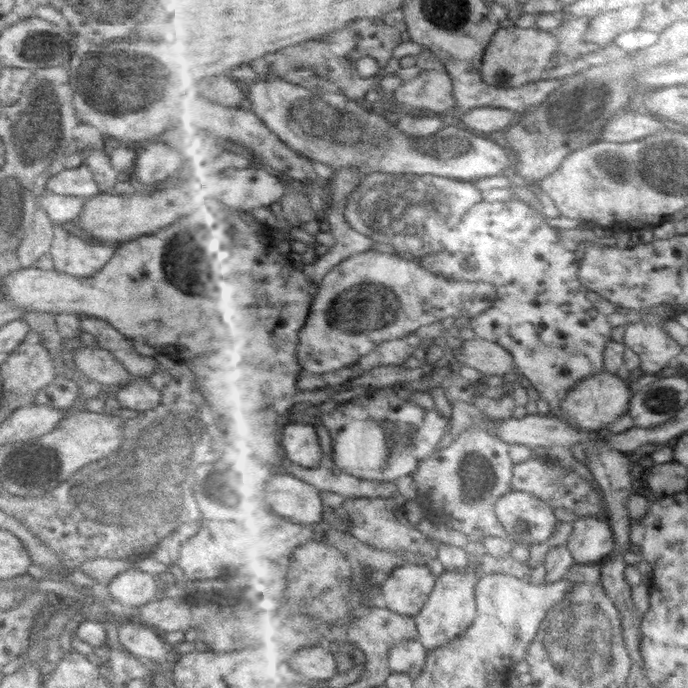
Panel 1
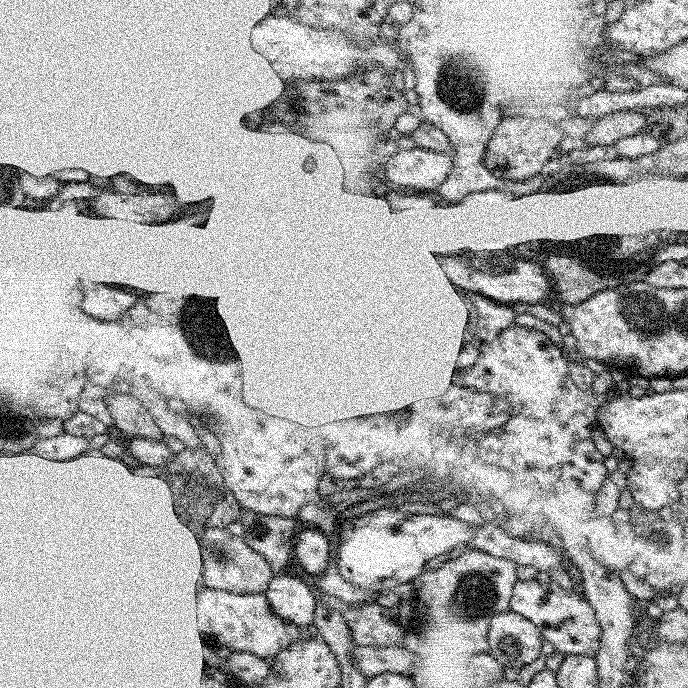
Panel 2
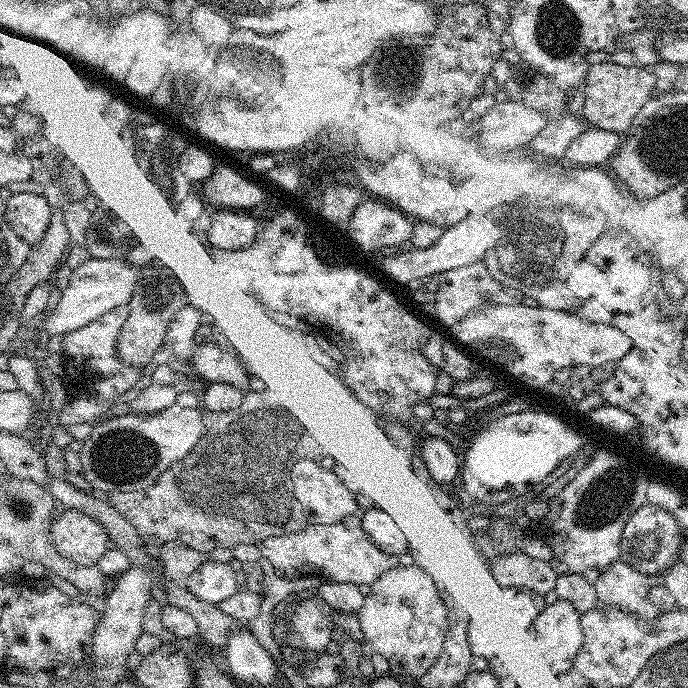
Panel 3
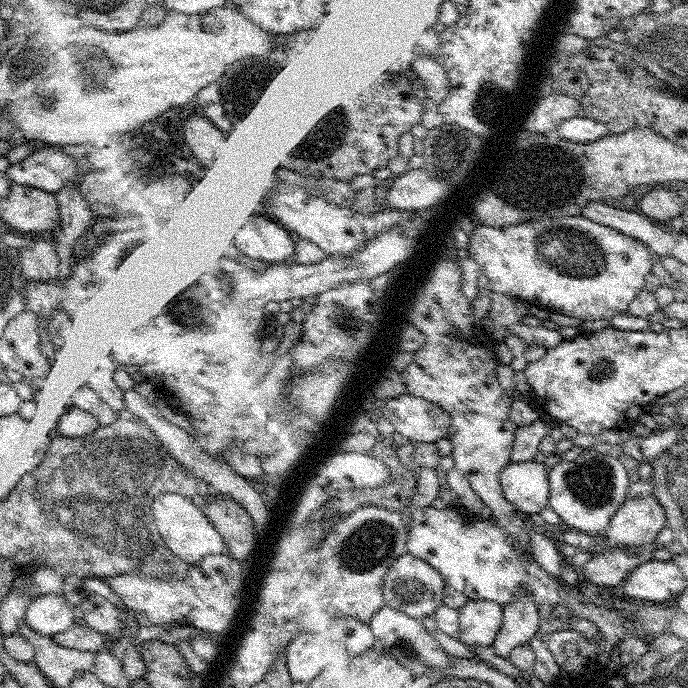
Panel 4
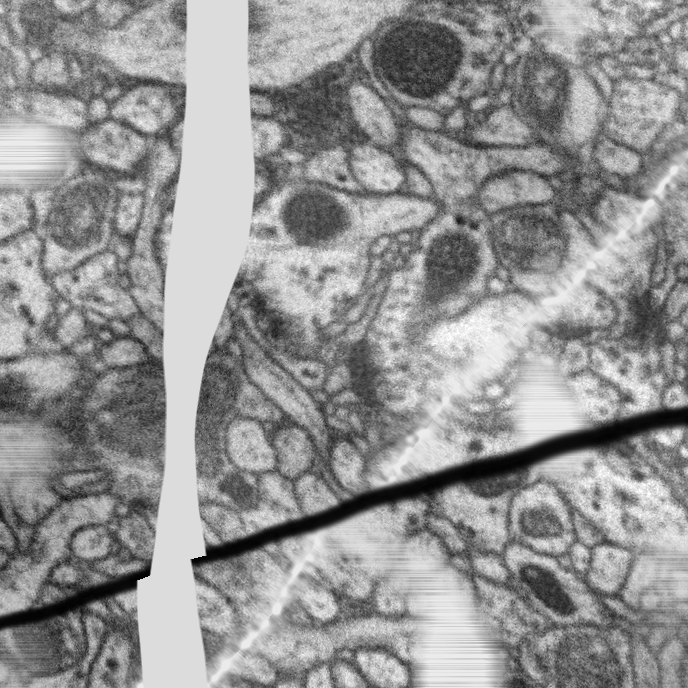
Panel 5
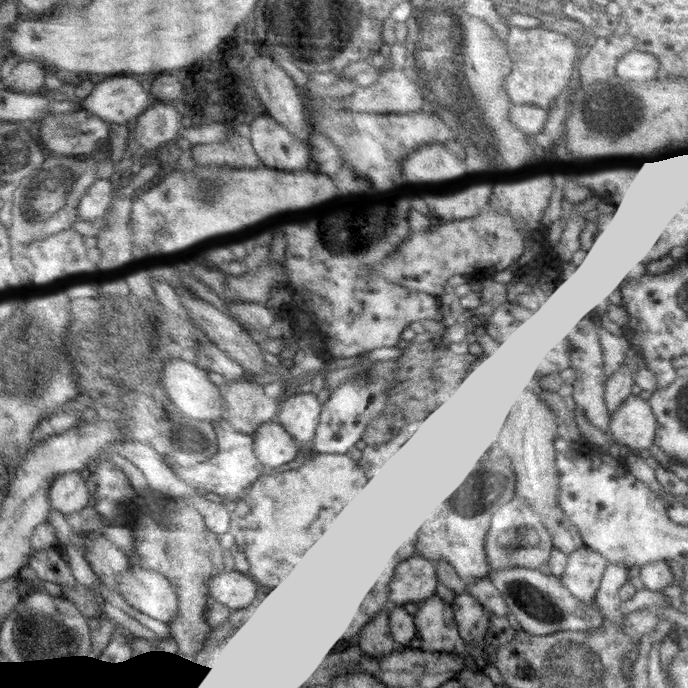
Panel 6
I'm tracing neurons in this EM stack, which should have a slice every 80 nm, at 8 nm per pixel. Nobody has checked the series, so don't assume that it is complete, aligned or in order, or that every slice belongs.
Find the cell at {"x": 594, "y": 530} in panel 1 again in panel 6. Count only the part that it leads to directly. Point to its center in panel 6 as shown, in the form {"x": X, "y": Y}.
{"x": 585, "y": 569}

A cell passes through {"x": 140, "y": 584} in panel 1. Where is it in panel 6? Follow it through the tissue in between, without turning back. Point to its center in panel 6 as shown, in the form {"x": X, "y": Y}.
{"x": 72, "y": 493}

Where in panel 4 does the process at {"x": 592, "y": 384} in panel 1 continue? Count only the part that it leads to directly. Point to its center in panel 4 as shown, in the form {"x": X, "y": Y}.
{"x": 526, "y": 486}

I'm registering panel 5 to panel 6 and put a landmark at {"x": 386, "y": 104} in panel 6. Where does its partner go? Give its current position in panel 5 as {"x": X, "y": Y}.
{"x": 484, "y": 139}

